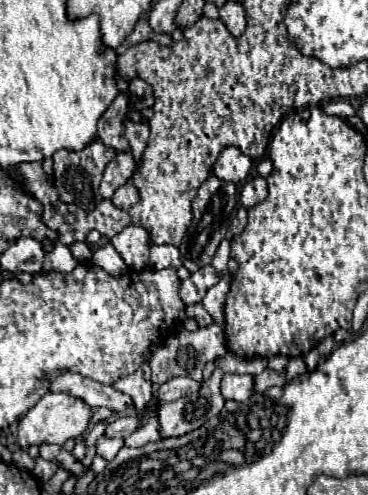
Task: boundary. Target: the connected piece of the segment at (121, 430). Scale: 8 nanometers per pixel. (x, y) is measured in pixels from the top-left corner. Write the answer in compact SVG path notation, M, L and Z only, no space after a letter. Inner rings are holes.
M127 415L127 417L117 417L115 421L111 421L109 423L109 427L107 427L107 431L105 431L105 437L127 437L127 435L131 435L137 427L139 427L139 419L137 419L137 415Z

